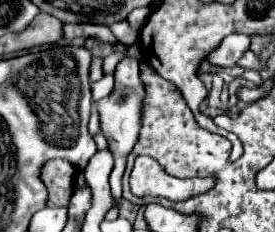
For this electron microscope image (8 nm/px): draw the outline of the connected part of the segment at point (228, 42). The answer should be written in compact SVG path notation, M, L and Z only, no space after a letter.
M229 35L213 53L209 53L207 59L219 67L233 67L239 61L239 57L243 57L243 53L249 51L249 43L249 35Z

